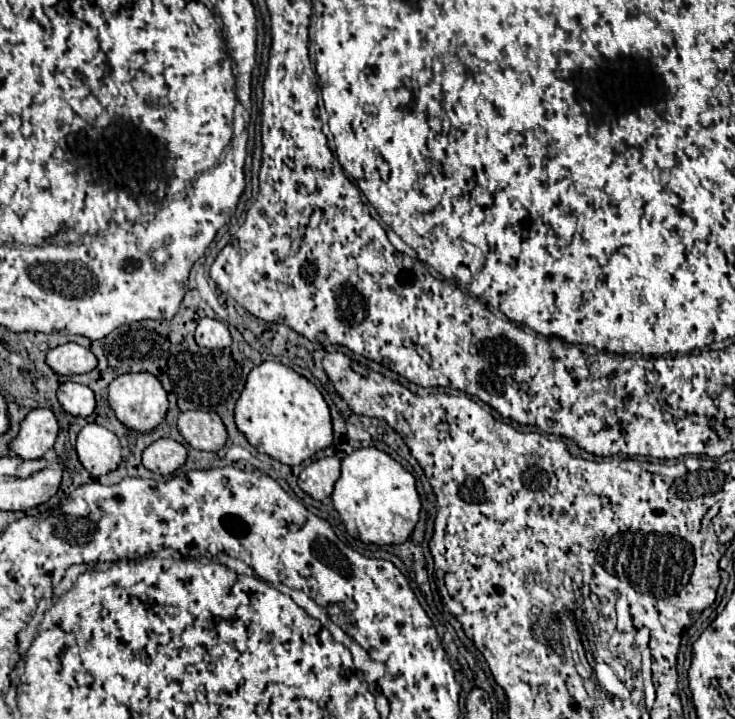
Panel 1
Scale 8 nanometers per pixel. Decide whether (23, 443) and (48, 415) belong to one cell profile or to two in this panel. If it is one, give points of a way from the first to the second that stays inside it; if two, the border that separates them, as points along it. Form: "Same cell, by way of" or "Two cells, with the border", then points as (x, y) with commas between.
Same cell, by way of (32, 426)

